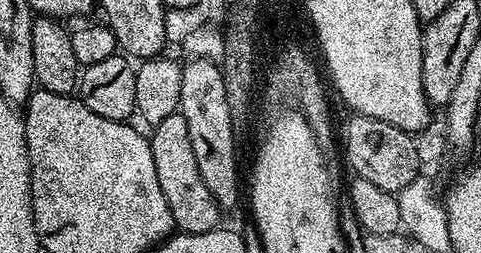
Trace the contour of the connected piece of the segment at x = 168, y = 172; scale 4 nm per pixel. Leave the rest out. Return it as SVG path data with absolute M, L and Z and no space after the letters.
M180 113L164 117L164 121L153 124L151 131L154 132L149 132L148 138L152 161L156 161L156 178L160 180L160 189L164 189L164 201L168 201L175 228L184 235L219 230L224 211L208 193L204 177L200 177L196 153L192 153L192 137L188 137L188 121Z

